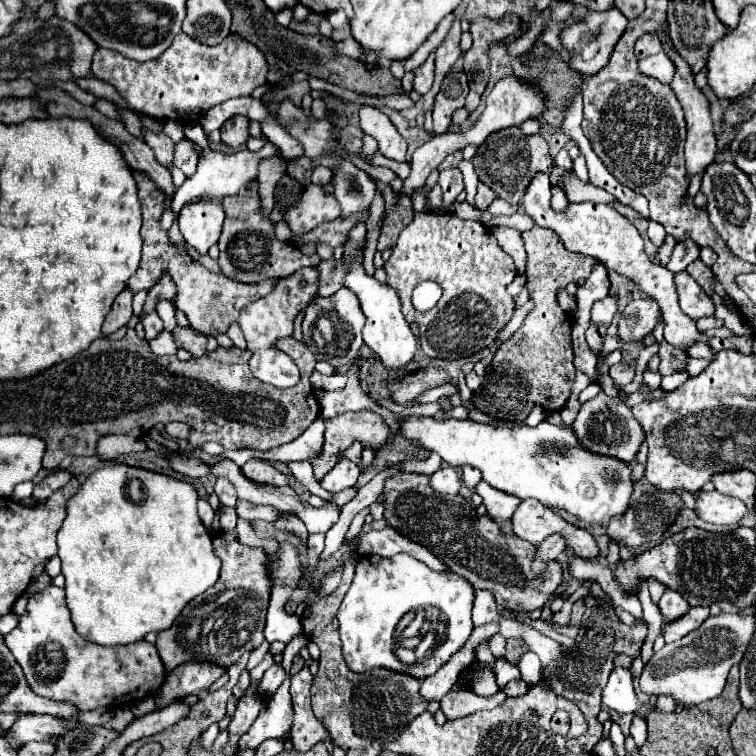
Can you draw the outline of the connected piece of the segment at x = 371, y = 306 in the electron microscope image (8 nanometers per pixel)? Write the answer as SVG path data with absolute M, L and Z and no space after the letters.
M359 223L355 229L351 229L349 239L345 243L345 259L349 265L349 275L345 279L345 285L359 297L361 301L361 309L367 317L367 323L363 327L363 341L367 343L367 347L377 355L377 359L381 361L381 365L389 371L393 369L401 369L403 365L407 365L417 351L417 341L415 335L409 329L409 323L403 319L401 313L401 303L397 293L389 287L379 283L375 277L369 277L363 269L363 245L365 245L365 223Z

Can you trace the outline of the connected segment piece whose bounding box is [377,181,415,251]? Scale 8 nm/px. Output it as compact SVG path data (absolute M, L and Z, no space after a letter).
M379 181L379 189L381 189L381 193L385 197L385 203L387 203L385 211L389 211L389 213L385 213L387 219L385 219L383 227L381 227L379 245L377 245L379 251L385 251L385 249L393 249L395 247L399 233L411 223L415 211L411 207L411 199L409 197L399 197L397 199L399 203L395 205L395 197L397 195L393 193L393 189L389 185L381 183L381 181Z

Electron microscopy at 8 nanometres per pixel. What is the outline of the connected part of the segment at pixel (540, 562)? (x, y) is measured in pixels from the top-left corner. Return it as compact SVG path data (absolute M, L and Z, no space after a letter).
M549 535L539 547L537 547L537 557L533 559L533 571L535 573L543 573L543 569L547 567L549 559L557 559L563 551L565 551L565 537L563 535Z

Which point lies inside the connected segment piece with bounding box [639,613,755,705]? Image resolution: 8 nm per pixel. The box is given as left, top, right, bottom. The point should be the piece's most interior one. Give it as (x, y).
(693, 669)

